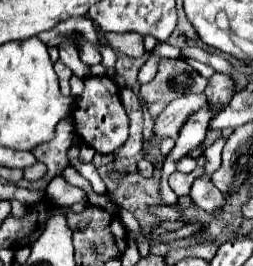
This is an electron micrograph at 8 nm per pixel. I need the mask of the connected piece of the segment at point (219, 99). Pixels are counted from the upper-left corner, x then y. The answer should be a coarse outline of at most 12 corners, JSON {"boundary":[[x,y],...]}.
{"boundary":[[228,74],[208,80],[206,96],[214,106],[212,118],[236,94],[236,82]]}

